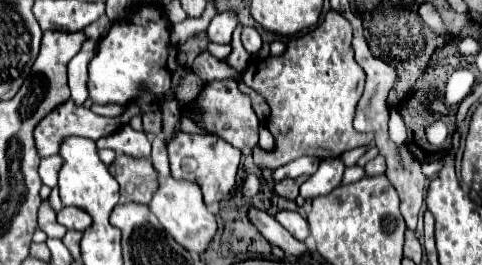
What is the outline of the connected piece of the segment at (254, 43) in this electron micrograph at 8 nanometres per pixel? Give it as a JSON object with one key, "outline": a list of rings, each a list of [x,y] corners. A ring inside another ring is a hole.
{"outline":[[[243,28],[241,42],[243,42],[243,46],[245,46],[245,50],[249,54],[257,54],[261,50],[261,44],[263,44],[261,36],[259,36],[259,32],[255,28]]]}

